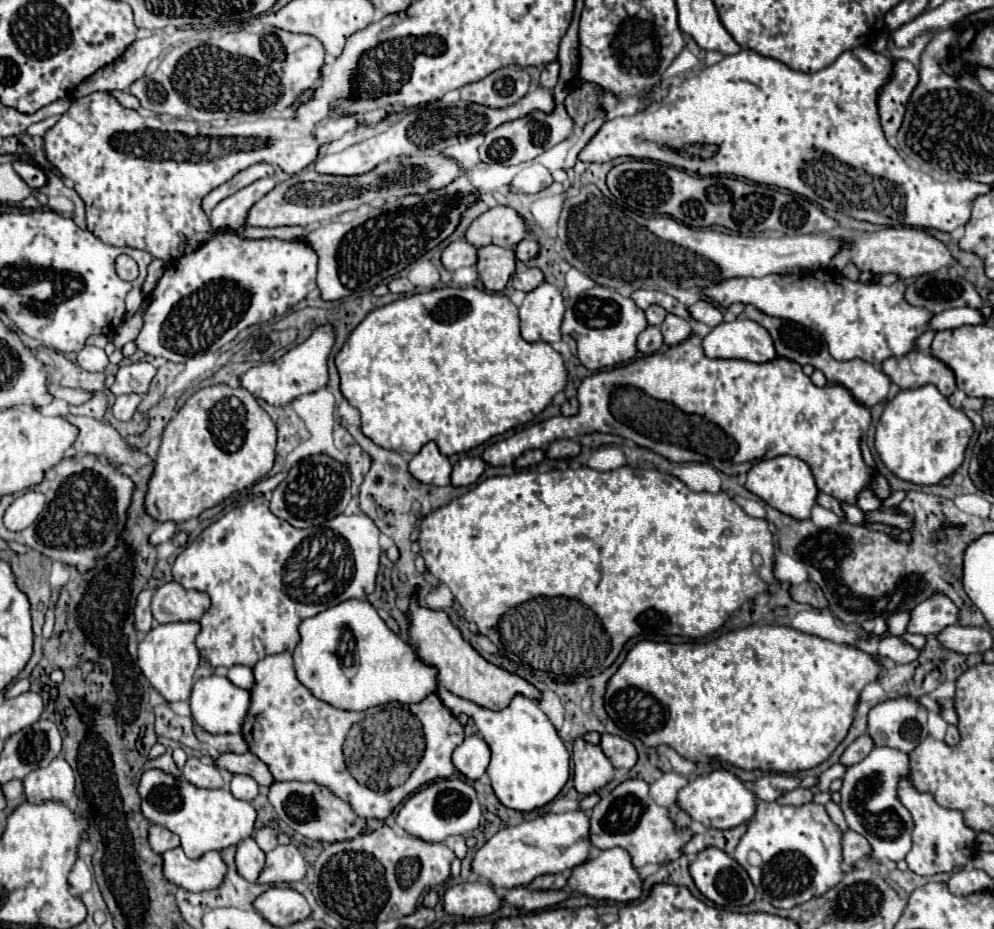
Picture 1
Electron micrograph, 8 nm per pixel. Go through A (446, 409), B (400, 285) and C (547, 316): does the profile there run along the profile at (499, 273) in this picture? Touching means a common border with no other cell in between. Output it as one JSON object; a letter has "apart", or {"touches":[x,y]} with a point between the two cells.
{"A":{"touches":[489,290]},"B":"apart","C":"apart"}

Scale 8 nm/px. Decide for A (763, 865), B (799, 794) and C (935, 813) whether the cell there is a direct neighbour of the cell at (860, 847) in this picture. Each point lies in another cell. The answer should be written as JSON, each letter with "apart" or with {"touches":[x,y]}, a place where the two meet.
{"A":{"touches":[841,850]},"B":"apart","C":"apart"}

